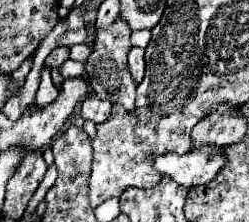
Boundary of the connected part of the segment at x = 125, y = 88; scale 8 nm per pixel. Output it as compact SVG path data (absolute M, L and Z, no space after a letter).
M117 19L109 29L97 31L95 51L85 61L85 71L87 71L85 75L87 75L87 81L91 83L93 93L99 99L111 101L113 105L123 105L129 113L133 113L135 111L135 89L137 89L137 85L135 85L135 81L127 69L127 53L131 49L129 35L131 35L131 29L125 27L125 23L121 23L121 19Z

